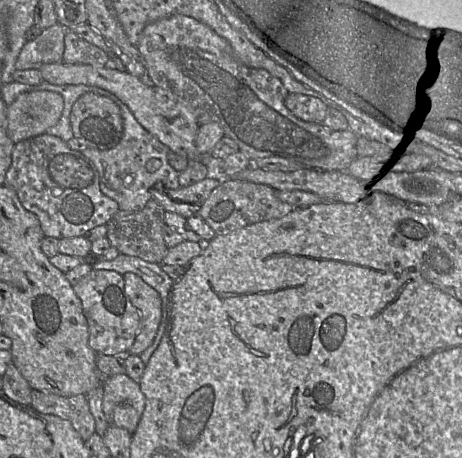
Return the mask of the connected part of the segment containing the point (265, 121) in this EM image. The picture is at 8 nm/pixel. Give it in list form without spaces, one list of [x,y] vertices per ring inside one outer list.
[[[173,14],[155,22],[149,23],[141,32],[139,40],[136,44],[136,48],[141,53],[141,56],[145,63],[146,77],[144,80],[146,80],[149,84],[153,86],[157,86],[167,92],[170,92],[178,100],[186,104],[186,106],[194,115],[198,125],[201,126],[209,122],[219,123],[224,130],[225,136],[231,138],[238,146],[239,151],[242,152],[246,157],[248,157],[251,162],[264,157],[283,157],[294,160],[304,165],[305,168],[322,170],[347,170],[351,163],[358,156],[358,135],[356,135],[350,129],[344,131],[335,131],[324,126],[322,123],[306,122],[297,118],[285,106],[285,99],[289,92],[278,78],[272,76],[268,71],[264,69],[249,68],[241,64],[239,61],[237,61],[233,50],[223,38],[218,36],[211,28],[209,28],[205,24],[191,17],[180,14]]]

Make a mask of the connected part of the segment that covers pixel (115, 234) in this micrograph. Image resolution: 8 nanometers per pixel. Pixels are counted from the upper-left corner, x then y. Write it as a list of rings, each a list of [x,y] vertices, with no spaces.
[[[150,199],[140,211],[133,212],[122,220],[111,220],[107,225],[106,237],[112,247],[119,253],[138,257],[150,263],[163,264],[168,247],[163,238],[165,210],[153,199]]]

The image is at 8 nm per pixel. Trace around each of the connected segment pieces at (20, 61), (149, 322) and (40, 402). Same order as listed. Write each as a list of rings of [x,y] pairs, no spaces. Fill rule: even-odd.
[[[55,23],[43,29],[37,37],[27,40],[20,50],[15,69],[38,69],[43,64],[61,62],[67,29]]]
[[[123,275],[125,293],[140,314],[140,326],[129,354],[140,355],[153,342],[162,319],[162,300],[159,293],[138,275]]]
[[[32,389],[30,406],[42,414],[68,420],[84,441],[95,433],[95,419],[84,394],[60,396]]]

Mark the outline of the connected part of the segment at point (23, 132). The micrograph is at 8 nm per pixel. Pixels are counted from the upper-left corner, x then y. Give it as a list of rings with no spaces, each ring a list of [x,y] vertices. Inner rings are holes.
[[[56,92],[21,93],[6,107],[6,134],[18,143],[47,133],[58,122],[63,107],[63,97]]]

